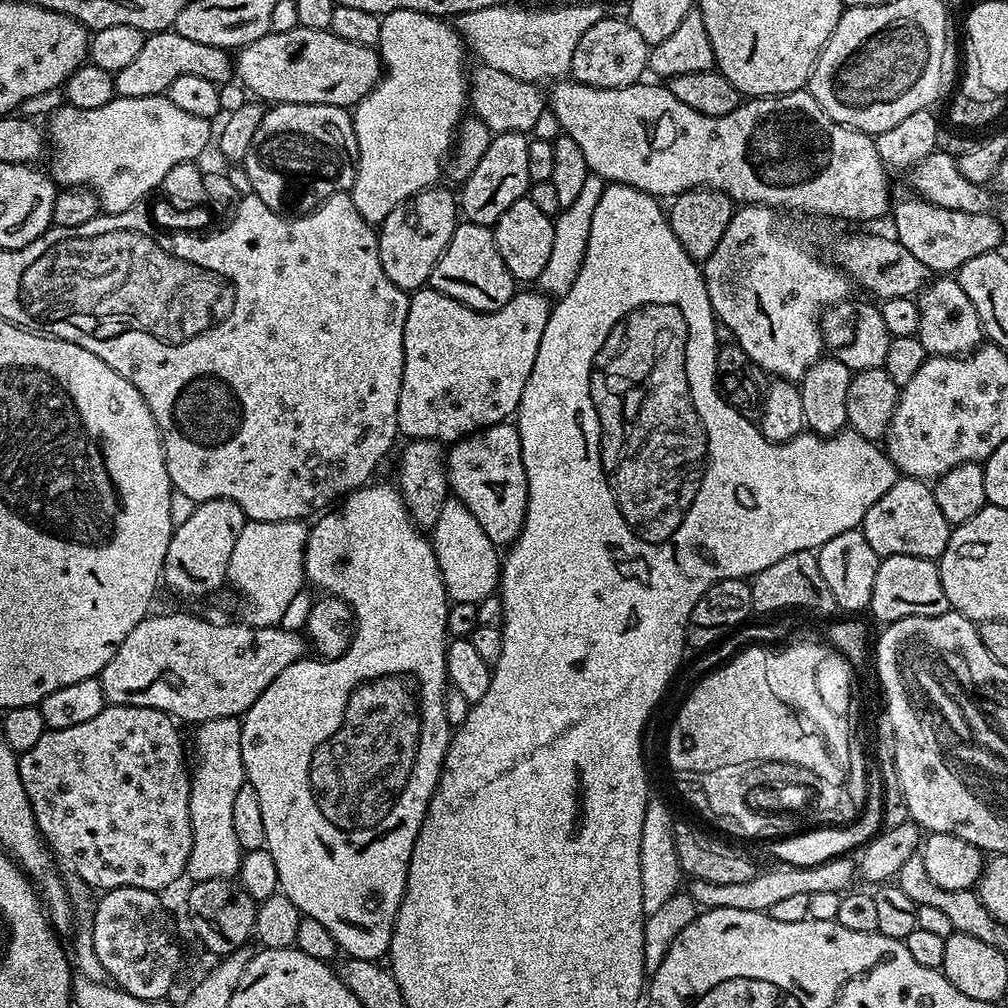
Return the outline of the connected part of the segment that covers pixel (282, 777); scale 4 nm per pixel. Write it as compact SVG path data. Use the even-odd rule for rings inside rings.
M372 482L355 492L349 492L343 497L342 503L336 506L341 508L333 507L325 511L319 517L321 520L309 527L304 551L304 575L307 583L313 584L313 589L321 588L321 593L336 596L352 605L355 624L350 647L341 656L305 658L286 666L286 670L282 670L282 674L278 674L278 678L274 678L274 682L270 682L270 686L262 690L258 702L254 702L254 706L250 706L250 710L244 713L240 728L246 783L254 786L254 794L258 794L262 826L266 829L264 847L268 849L270 858L274 858L274 866L278 866L280 892L290 898L294 906L298 906L301 914L322 922L322 926L326 926L326 930L330 930L335 938L336 947L341 953L351 958L379 961L387 953L392 941L394 922L406 890L410 854L414 850L418 830L428 813L430 798L438 786L450 739L450 725L444 705L445 693L450 688L446 672L450 601L431 539L416 527L407 506L404 505L404 499L400 496L399 487L392 485L391 488L388 484L376 483Z

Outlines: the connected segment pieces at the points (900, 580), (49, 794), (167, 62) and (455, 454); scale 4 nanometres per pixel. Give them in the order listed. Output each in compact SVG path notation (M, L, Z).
M906 554L886 556L881 559L878 566L878 575L874 577L874 594L870 594L870 613L881 625L893 624L902 618L914 618L915 616L937 616L949 611L950 605L946 598L946 590L942 590L942 578L940 566L936 560L926 558L914 558Z
M108 704L95 718L89 718L87 722L82 722L82 726L47 729L42 734L42 738L38 738L38 743L35 746L30 746L30 750L19 753L18 763L22 786L26 786L26 798L30 798L30 806L34 810L34 818L40 835L44 837L49 849L54 853L55 859L57 861L64 860L65 866L78 879L84 880L87 878L88 860L92 860L96 856L95 850L88 848L88 832L92 832L92 836L96 840L105 840L108 844L116 844L117 850L125 856L125 860L120 860L116 864L117 870L124 872L119 880L121 885L163 893L164 888L170 887L179 876L183 877L185 875L192 844L191 779L190 764L188 768L187 762L184 761L184 740L180 737L180 732L176 727L178 727L177 721L173 717L167 716L162 710L154 710L146 706Z
M175 30L153 32L145 35L142 51L114 74L116 96L146 98L165 95L170 82L174 82L174 78L182 78L182 74L194 74L197 78L206 78L218 86L224 86L228 79L233 79L234 60L225 49L205 46L203 42L193 42L191 38L182 38L182 34Z
M515 423L495 424L455 441L447 449L446 463L451 495L460 500L474 518L478 518L492 544L511 546L524 525L528 501L520 432Z

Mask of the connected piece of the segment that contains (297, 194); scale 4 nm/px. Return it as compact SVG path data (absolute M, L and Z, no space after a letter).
M278 104L269 107L264 113L262 122L258 126L258 130L254 130L254 138L250 142L250 150L244 155L242 166L246 170L246 174L252 183L252 191L258 197L262 198L262 202L266 202L266 206L270 206L270 210L281 214L303 214L311 212L326 198L330 198L330 194L335 192L348 192L354 186L356 181L356 163L358 162L358 142L354 134L354 126L352 125L352 117L347 107L338 105L322 105L322 104Z

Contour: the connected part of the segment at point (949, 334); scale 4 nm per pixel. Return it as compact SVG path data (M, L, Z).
M936 278L915 297L918 306L918 330L922 346L929 356L967 356L979 348L985 339L984 331L974 310L974 302L966 298L966 290L954 278Z

